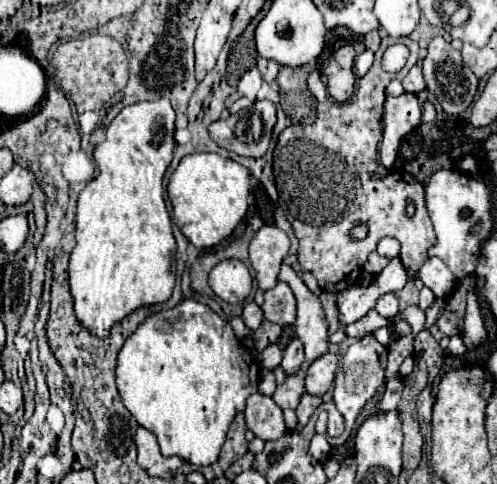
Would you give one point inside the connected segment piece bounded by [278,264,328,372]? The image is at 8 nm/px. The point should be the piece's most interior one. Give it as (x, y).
(310, 325)

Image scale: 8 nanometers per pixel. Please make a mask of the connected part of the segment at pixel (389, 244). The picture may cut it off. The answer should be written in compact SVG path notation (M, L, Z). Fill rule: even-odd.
M382 238L376 252L380 256L386 256L386 258L396 258L400 252L400 242L396 238Z

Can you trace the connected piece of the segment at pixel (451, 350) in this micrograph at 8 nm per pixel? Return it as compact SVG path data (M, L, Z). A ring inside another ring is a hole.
M458 334L458 336L452 336L450 338L450 346L448 346L448 354L452 354L452 356L462 356L462 354L466 354L468 352L468 346L466 346L466 342L464 342L464 338Z

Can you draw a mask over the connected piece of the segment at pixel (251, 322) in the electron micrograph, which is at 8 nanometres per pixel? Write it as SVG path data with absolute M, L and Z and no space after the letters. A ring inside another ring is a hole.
M250 302L244 306L244 314L242 314L242 320L248 328L252 330L258 330L262 320L264 320L264 314L262 314L262 308L256 304L256 302Z

